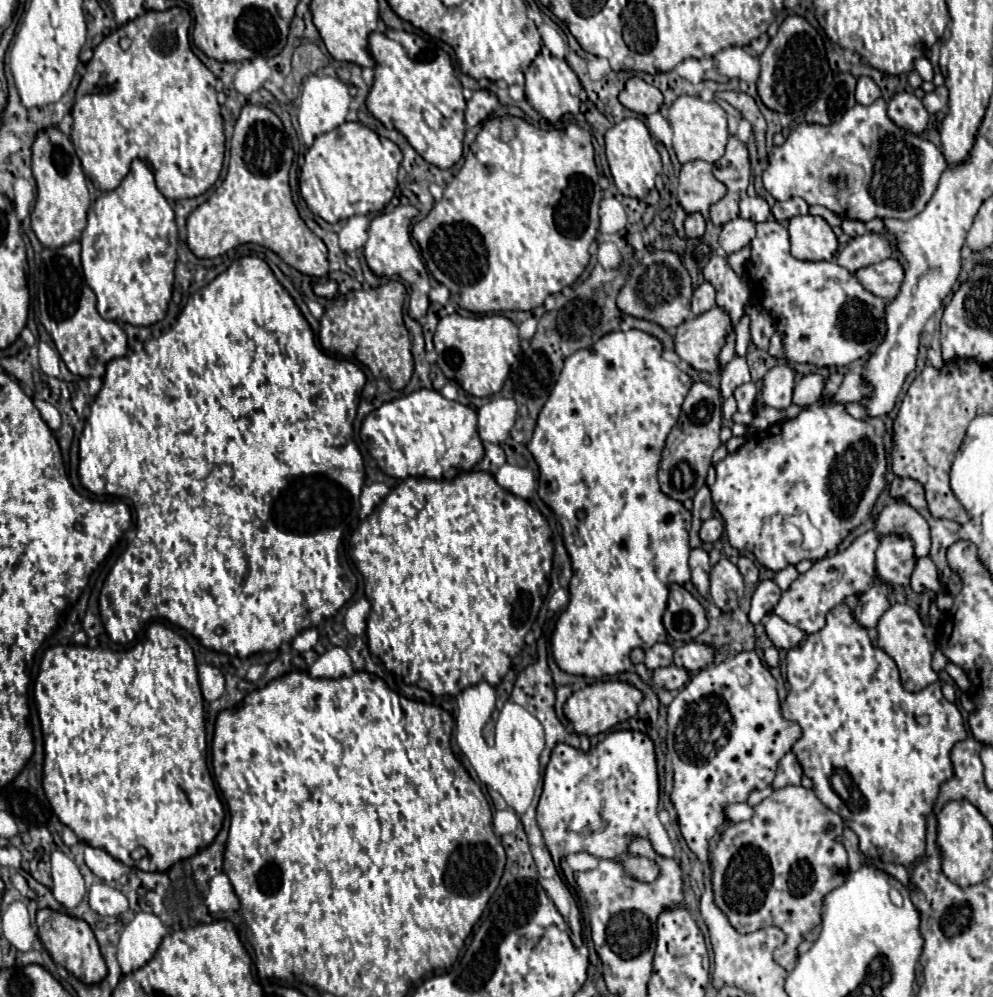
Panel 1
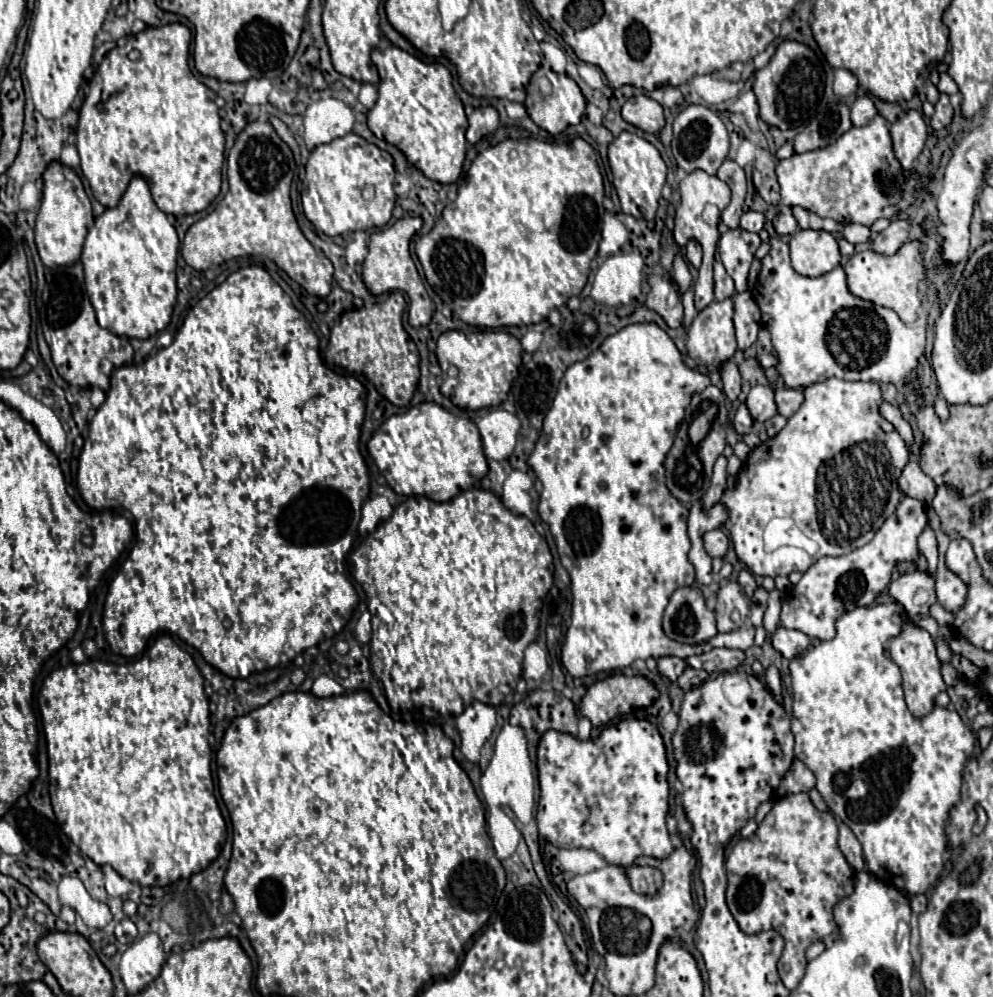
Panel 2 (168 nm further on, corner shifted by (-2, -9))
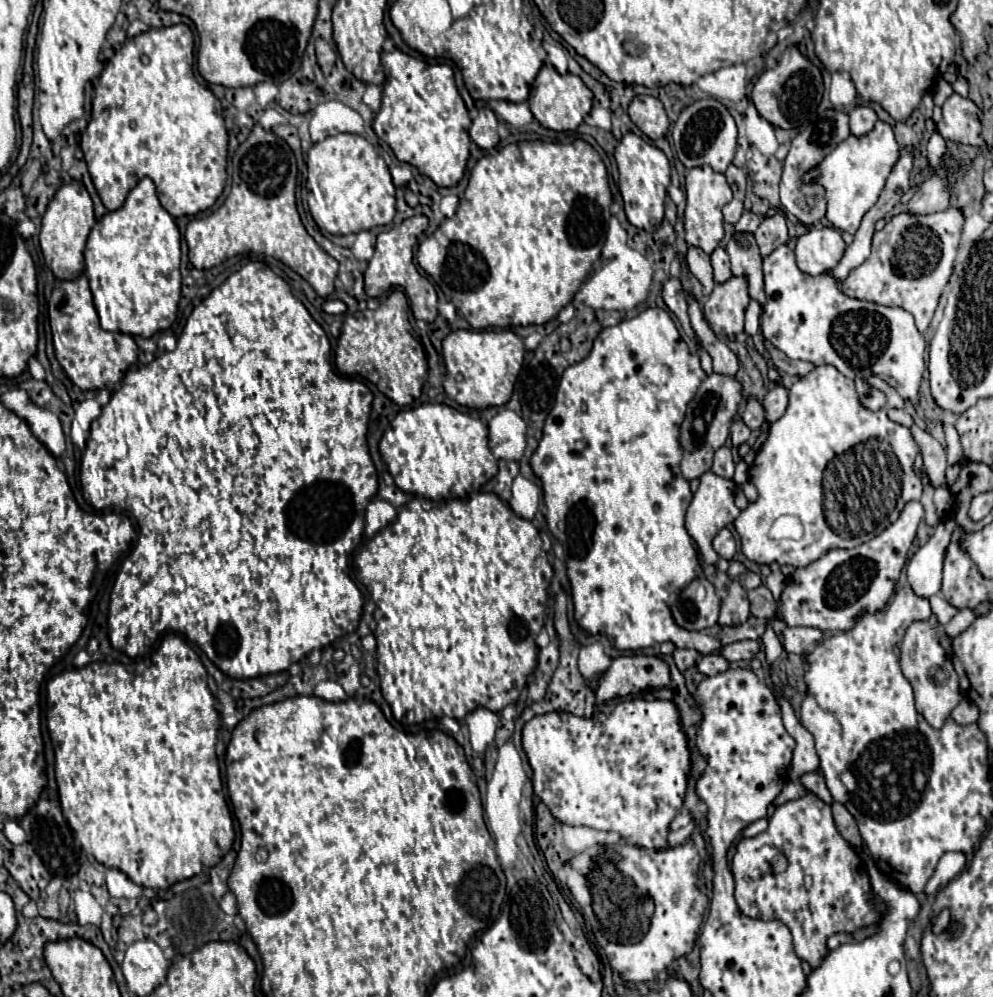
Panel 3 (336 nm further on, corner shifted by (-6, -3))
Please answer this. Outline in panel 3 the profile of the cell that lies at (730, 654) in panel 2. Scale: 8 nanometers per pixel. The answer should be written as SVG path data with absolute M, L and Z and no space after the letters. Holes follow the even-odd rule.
M738 641L738 643L726 645L720 653L730 663L738 663L738 661L750 661L758 651L760 651L760 643L758 641Z

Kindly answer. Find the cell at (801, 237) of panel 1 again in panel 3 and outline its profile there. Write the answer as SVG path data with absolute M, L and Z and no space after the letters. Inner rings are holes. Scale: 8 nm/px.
M816 227L796 241L796 263L802 273L820 275L832 271L842 259L846 243L834 227Z

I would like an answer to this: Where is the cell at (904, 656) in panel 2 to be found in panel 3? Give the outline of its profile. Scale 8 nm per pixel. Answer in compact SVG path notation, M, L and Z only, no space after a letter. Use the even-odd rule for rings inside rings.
M968 608L961 609L952 618L951 623L942 625L936 615L930 615L926 621L914 621L908 629L906 635L900 643L900 665L904 677L910 681L914 689L914 699L916 699L916 711L934 727L940 729L944 721L948 719L950 711L962 701L962 693L958 687L958 675L952 671L950 655L944 651L940 645L940 637L951 628L951 634L960 634L967 629L976 618L974 611Z

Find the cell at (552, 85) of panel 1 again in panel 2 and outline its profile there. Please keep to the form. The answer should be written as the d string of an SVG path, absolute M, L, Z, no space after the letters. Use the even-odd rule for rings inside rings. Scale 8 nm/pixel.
M540 67L540 73L546 75L552 91L546 95L540 89L528 89L524 105L530 119L552 135L564 131L568 125L578 125L586 109L580 87L568 75L558 75L550 67Z

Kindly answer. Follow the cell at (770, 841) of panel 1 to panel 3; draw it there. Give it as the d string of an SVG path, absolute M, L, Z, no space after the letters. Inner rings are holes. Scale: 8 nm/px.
M814 793L788 801L776 807L776 813L768 821L768 829L752 839L742 839L732 861L732 875L736 881L736 903L740 911L756 919L780 919L786 923L794 937L794 951L800 959L808 961L816 969L828 955L826 941L836 933L854 933L856 929L870 927L880 921L886 905L872 901L874 893L866 867L854 847L838 833L830 805L820 801Z

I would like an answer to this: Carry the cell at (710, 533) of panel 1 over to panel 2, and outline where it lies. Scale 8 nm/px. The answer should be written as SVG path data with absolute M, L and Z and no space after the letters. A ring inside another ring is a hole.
M712 529L704 533L704 549L710 557L724 557L728 551L728 537L722 529Z

